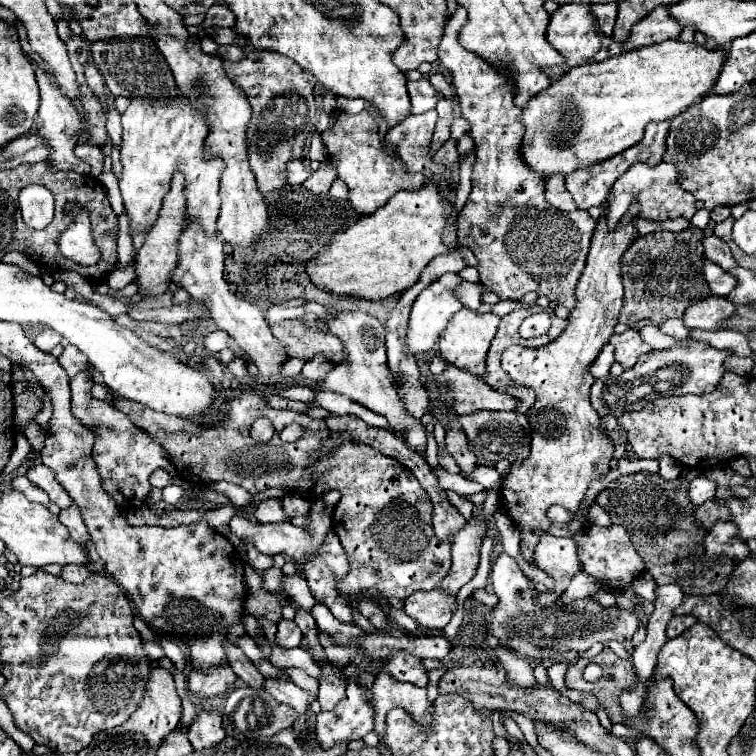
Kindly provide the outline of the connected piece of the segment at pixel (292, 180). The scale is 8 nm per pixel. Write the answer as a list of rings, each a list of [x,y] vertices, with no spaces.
[[[302,161],[288,163],[288,183],[290,185],[302,185],[310,175],[312,175],[312,169],[306,167]]]

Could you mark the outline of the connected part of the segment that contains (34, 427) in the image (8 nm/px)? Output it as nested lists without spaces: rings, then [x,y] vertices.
[[[36,421],[30,423],[30,427],[24,431],[30,447],[34,451],[40,451],[44,447],[44,441],[46,441],[46,435],[48,435],[48,427],[40,427]]]

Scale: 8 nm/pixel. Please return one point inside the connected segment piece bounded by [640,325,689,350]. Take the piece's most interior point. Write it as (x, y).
(650, 334)

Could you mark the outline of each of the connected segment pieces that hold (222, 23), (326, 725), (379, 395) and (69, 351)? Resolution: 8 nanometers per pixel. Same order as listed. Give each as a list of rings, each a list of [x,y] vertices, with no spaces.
[[[214,3],[214,7],[206,13],[206,19],[202,23],[204,27],[210,27],[210,25],[216,25],[216,27],[234,27],[236,25],[236,17],[230,9],[226,7],[220,7],[218,3]]]
[[[356,681],[348,683],[346,697],[332,711],[316,715],[316,739],[322,749],[330,749],[340,741],[360,741],[374,729],[374,709],[364,697],[364,689]]]
[[[332,311],[328,315],[326,323],[328,323],[330,333],[340,337],[340,341],[344,343],[344,363],[338,365],[336,369],[332,369],[320,383],[316,383],[312,387],[312,391],[330,391],[330,393],[346,395],[354,403],[384,415],[390,423],[390,429],[394,429],[398,435],[402,435],[402,439],[408,443],[410,449],[414,449],[418,453],[426,453],[428,431],[424,425],[420,425],[420,421],[416,417],[412,417],[408,413],[408,409],[404,409],[404,403],[400,401],[400,397],[392,385],[392,379],[390,379],[384,325],[376,317],[372,317],[368,313],[360,313],[360,311]]]
[[[66,345],[64,351],[62,351],[62,355],[58,357],[58,361],[68,371],[68,377],[74,377],[76,373],[84,371],[84,367],[88,363],[88,357],[84,353],[80,353],[74,345]]]

